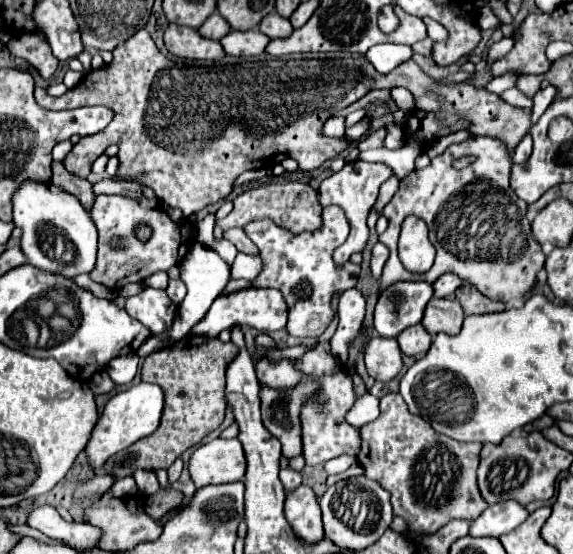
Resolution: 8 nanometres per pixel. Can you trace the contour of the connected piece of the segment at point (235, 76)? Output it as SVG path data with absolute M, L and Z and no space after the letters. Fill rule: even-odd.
M146 28L138 30L138 32L136 32L132 38L128 38L124 44L116 46L116 48L114 48L114 60L112 60L110 64L104 64L104 66L98 68L98 70L90 70L90 72L80 80L80 84L76 84L76 86L74 86L72 90L68 90L64 96L54 98L54 96L50 96L50 94L42 94L40 104L42 104L44 108L48 108L48 110L64 110L64 108L78 108L78 106L94 106L94 104L102 104L102 106L110 108L110 110L114 112L112 122L110 122L102 132L92 134L92 136L84 136L84 138L80 138L78 144L72 146L72 150L70 150L68 156L64 158L66 170L70 170L72 174L76 174L76 176L80 176L80 178L86 178L88 172L90 172L92 162L104 152L104 148L106 148L108 144L116 144L116 146L118 146L118 160L120 160L120 164L118 164L118 178L126 178L126 180L132 180L132 182L150 186L162 202L166 202L168 206L180 208L182 214L188 218L190 214L194 214L194 212L206 208L208 204L224 200L224 198L232 192L232 182L236 180L236 176L240 176L240 174L246 172L246 170L260 170L260 168L264 168L266 162L268 162L272 156L276 156L276 162L280 162L282 158L290 156L290 158L294 158L294 160L298 162L298 168L300 168L300 170L314 170L314 168L318 168L320 164L324 164L327 160L334 159L349 147L350 142L344 137L331 138L322 135L322 126L324 126L324 122L326 122L328 118L332 118L330 114L334 114L334 112L338 112L338 110L350 106L350 104L356 102L356 100L360 100L368 90L374 90L374 88L388 88L388 90L392 90L394 86L402 86L402 88L410 90L412 96L414 96L414 100L416 100L416 108L420 108L420 110L424 110L424 112L430 110L430 112L436 114L438 120L440 120L442 124L446 124L446 126L456 124L456 120L448 120L448 118L452 118L452 116L462 116L462 114L464 114L464 118L470 122L470 126L468 126L466 130L468 130L472 136L490 136L490 138L494 138L494 140L500 140L500 142L506 144L506 150L508 150L508 152L514 150L514 146L524 138L524 134L526 134L526 132L530 130L530 126L532 126L532 120L530 120L532 110L530 110L530 108L518 108L518 106L506 104L506 102L502 102L502 100L498 98L498 94L488 94L484 88L474 88L472 84L444 84L444 86L440 86L440 84L436 84L432 78L428 78L428 76L418 68L418 64L412 62L412 60L400 64L400 66L398 66L394 72L390 72L390 74L380 74L380 72L376 72L374 66L368 62L368 58L366 58L366 56L358 56L358 54L356 54L356 56L342 56L342 58L320 58L320 60L308 60L308 58L304 58L304 60L294 60L294 58L270 58L268 54L262 54L262 56L256 56L256 58L240 58L240 60L234 58L234 56L226 56L226 60L222 60L222 62L206 62L206 60L196 60L196 62L194 62L194 60L190 60L190 62L188 62L188 60L168 60L168 58L156 48L156 44L154 44L152 36L146 32ZM148 96L150 96L150 134L148 134L148 130L146 130Z

